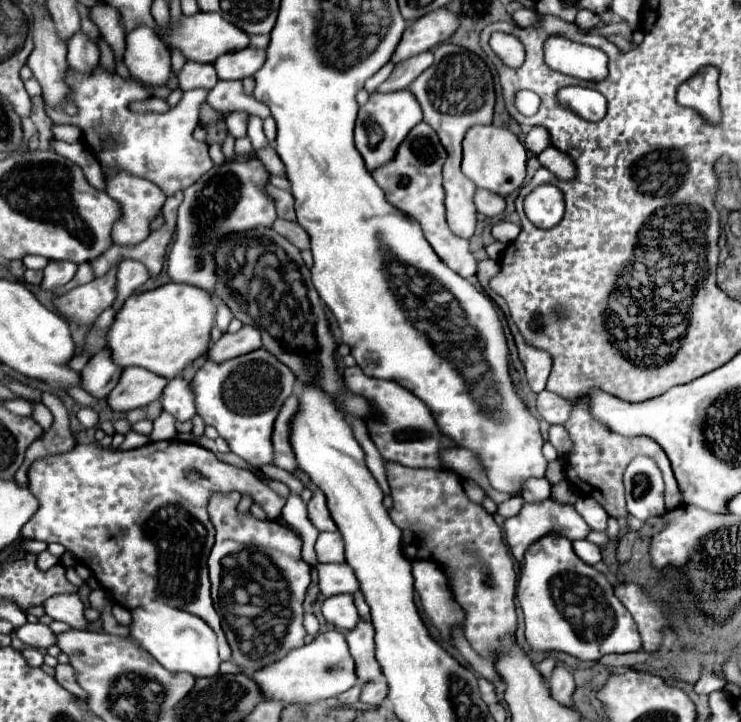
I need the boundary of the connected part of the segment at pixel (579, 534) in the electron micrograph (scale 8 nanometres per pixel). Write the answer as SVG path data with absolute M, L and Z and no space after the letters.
M547 498L547 500L539 502L539 504L523 504L523 510L517 516L507 518L503 522L503 530L505 530L505 542L509 544L511 554L513 554L513 558L517 562L523 562L525 550L535 540L539 540L541 536L545 536L547 532L563 534L569 540L581 540L581 538L585 538L589 534L589 526L585 524L585 520L577 514L577 510L571 504L561 504L561 502L555 502L551 498Z

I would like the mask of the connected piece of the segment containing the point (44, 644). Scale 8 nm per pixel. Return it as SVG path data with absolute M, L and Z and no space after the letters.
M39 622L23 624L23 626L15 628L15 634L21 642L25 642L27 646L33 646L33 648L49 648L51 644L55 644L55 634L51 632L51 628L39 624Z

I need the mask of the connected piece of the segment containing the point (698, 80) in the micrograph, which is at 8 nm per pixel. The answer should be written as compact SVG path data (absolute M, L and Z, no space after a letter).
M699 72L687 82L683 82L677 92L677 102L681 106L695 110L701 118L711 124L721 122L717 76L719 72Z

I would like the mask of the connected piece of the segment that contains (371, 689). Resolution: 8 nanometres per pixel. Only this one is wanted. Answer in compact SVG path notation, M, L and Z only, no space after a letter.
M379 678L379 682L365 682L361 686L361 702L381 706L383 700L387 698L387 682L385 678Z

